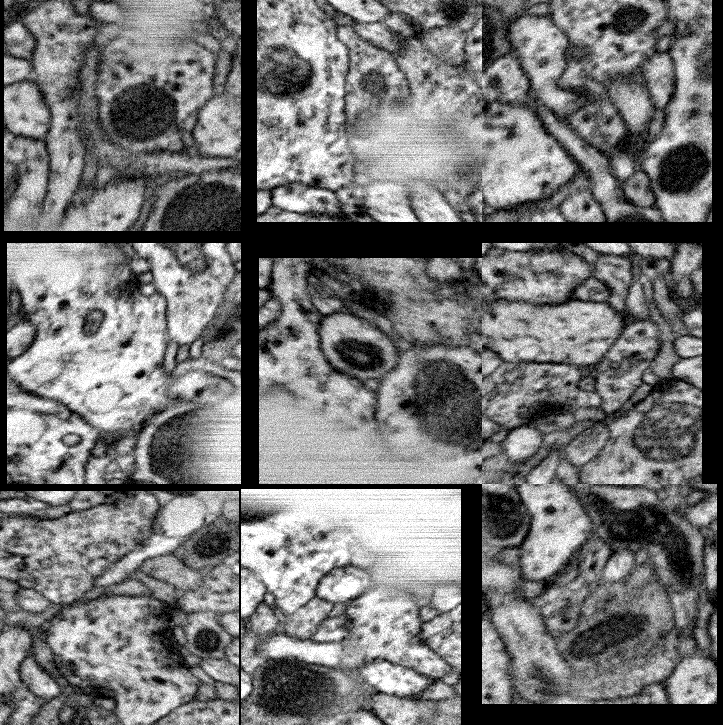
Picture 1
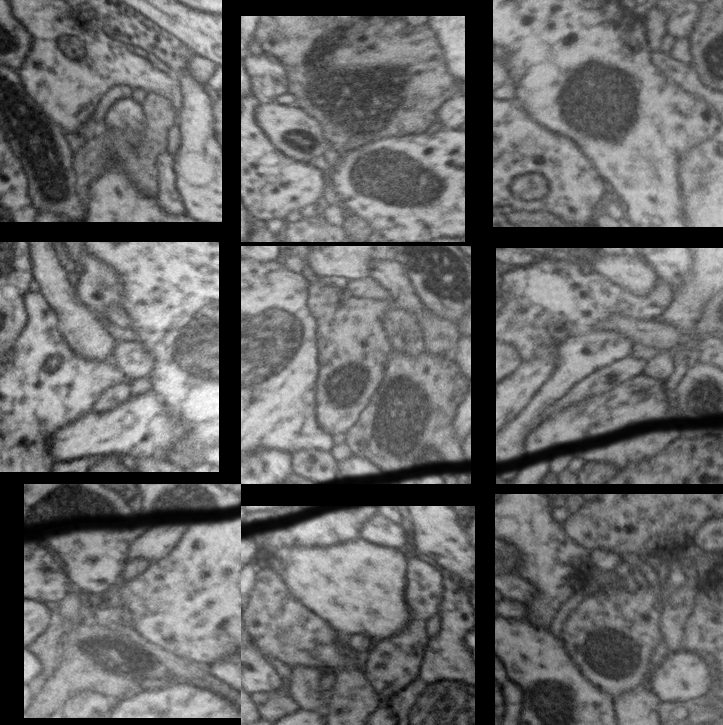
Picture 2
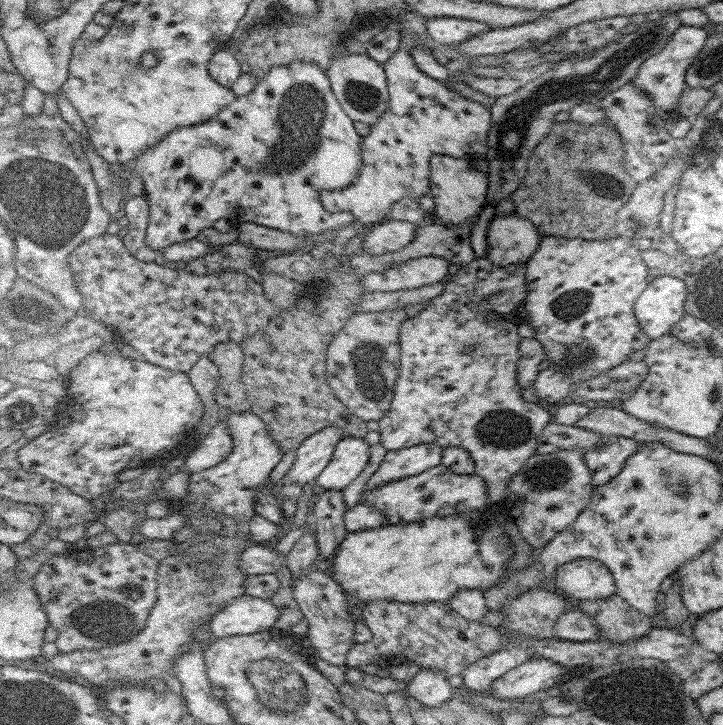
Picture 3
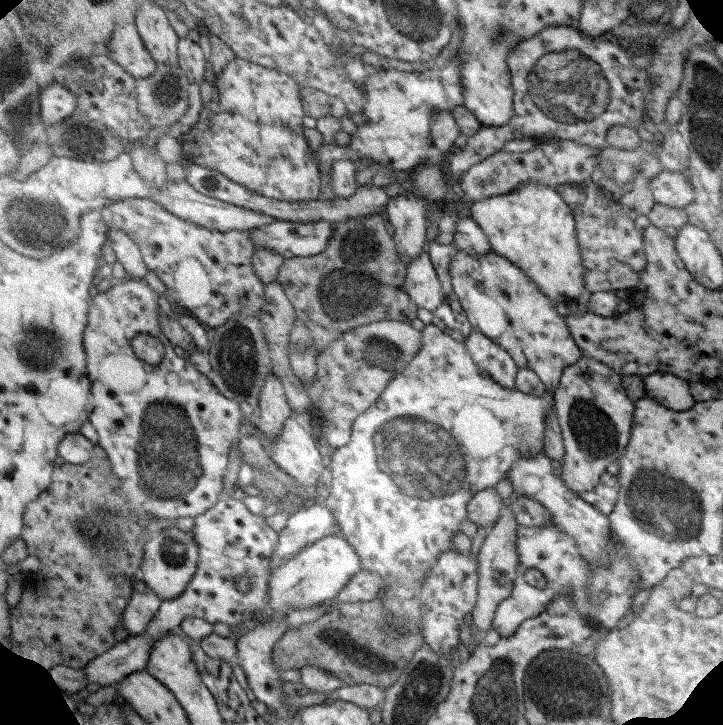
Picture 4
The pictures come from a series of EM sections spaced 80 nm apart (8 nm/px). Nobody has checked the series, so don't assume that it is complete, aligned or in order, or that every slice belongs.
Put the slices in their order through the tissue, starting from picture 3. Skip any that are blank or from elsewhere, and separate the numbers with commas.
3, 1, 4, 2

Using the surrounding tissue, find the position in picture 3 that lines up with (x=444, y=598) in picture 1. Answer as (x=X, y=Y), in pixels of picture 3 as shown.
(x=471, y=599)

